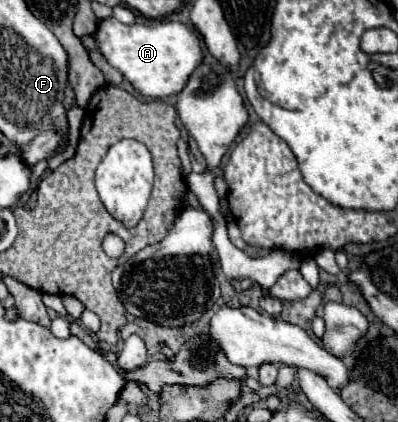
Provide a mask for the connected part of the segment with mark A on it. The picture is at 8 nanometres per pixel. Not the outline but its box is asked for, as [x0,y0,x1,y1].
[94,16,202,100]

